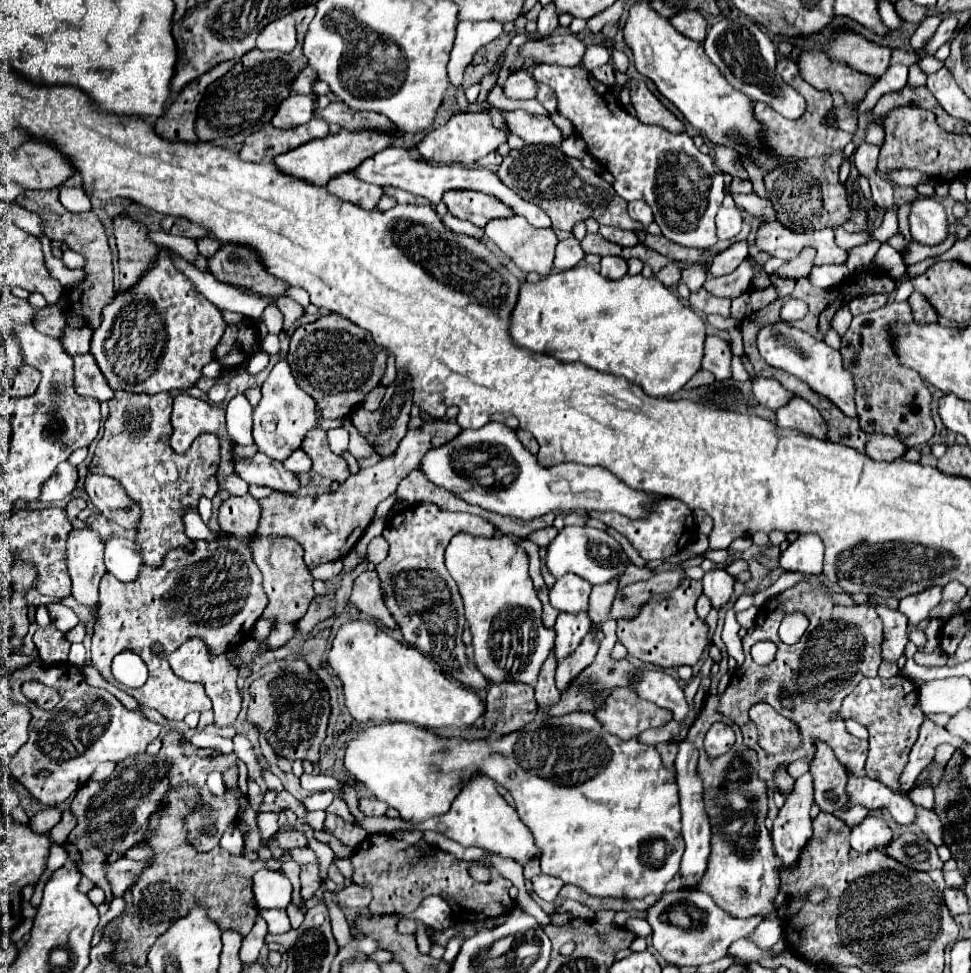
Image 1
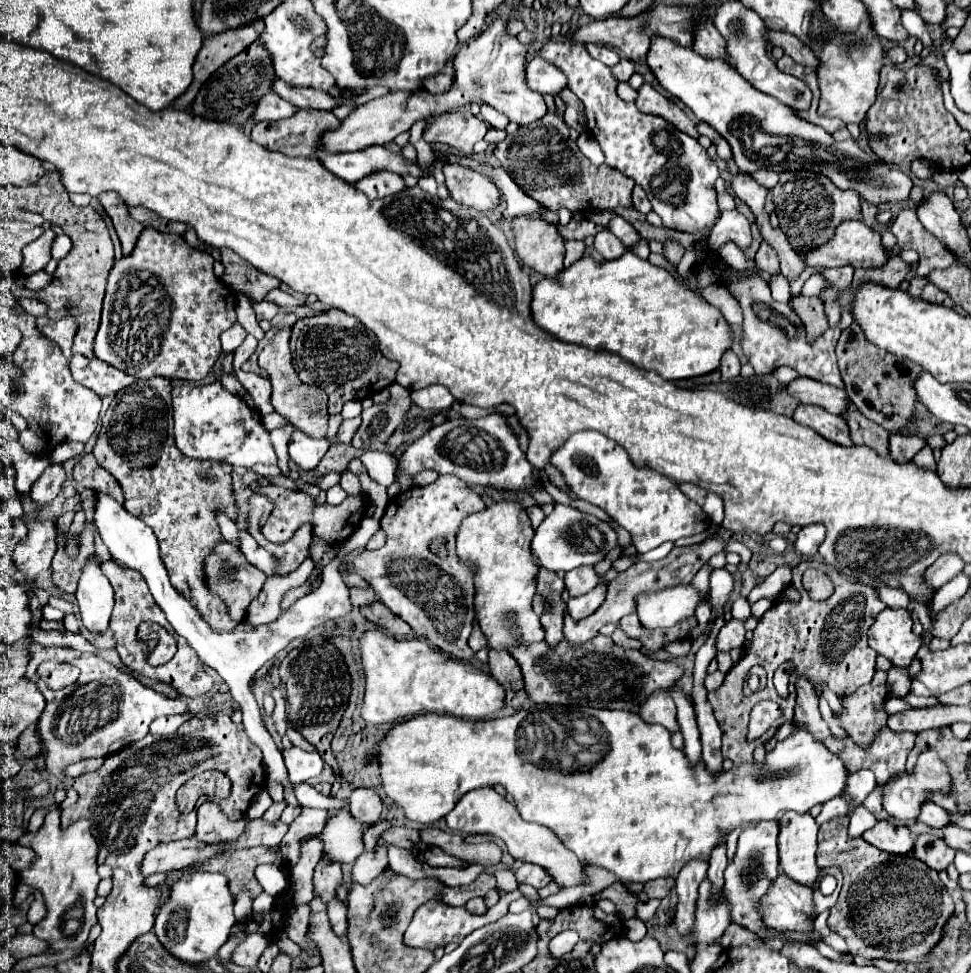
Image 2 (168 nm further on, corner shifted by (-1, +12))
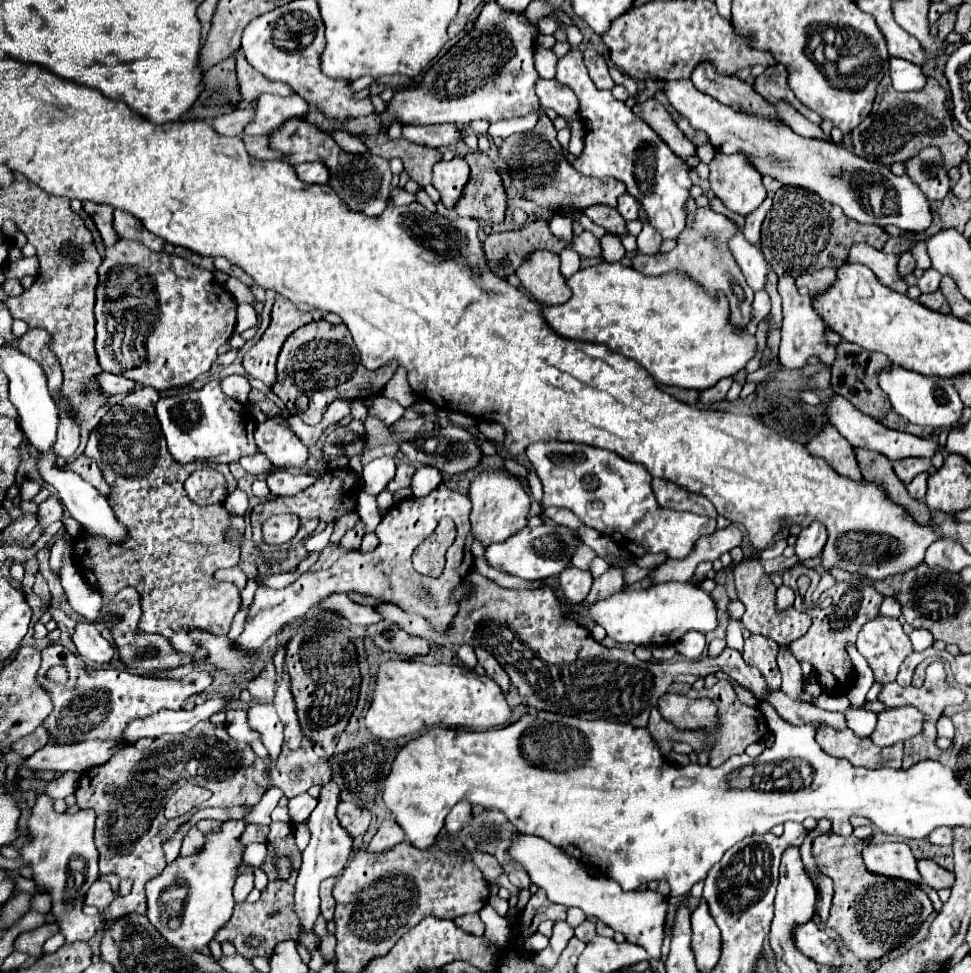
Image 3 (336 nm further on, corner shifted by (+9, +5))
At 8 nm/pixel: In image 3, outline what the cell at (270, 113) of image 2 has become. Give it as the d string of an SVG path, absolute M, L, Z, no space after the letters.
M255 108L235 110L231 114L223 114L221 118L217 118L217 122L213 122L213 128L223 136L243 136L245 128L253 122L253 118Z

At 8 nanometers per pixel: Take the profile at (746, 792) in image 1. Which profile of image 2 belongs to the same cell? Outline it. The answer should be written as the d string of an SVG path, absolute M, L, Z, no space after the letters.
M781 873L763 897L761 913L771 929L811 933L815 921L813 891L799 887L799 883L793 883L785 873Z

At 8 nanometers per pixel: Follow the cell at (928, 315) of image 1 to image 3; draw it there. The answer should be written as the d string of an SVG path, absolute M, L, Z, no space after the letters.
M937 290L937 292L931 292L931 294L921 294L919 296L919 302L935 312L941 312L941 314L951 314L951 308L947 304L947 300L943 298L943 294Z

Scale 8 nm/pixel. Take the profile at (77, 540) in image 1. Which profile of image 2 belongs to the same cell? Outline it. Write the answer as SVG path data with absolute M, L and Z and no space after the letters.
M97 557L91 559L79 579L77 605L83 625L93 633L105 633L113 611L113 587L101 573Z

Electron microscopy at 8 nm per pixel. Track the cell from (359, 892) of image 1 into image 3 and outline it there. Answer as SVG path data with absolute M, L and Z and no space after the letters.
M389 818L381 824L381 828L371 838L371 842L367 844L365 850L367 852L383 852L383 850L389 850L403 840L405 840L405 834L403 834L401 826L397 826L397 822L393 822L393 818Z

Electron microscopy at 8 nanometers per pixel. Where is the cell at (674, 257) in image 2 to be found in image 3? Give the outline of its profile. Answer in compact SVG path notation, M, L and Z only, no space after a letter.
M642 219L643 230L641 230L641 234L637 236L637 252L639 254L645 254L645 256L655 256L655 254L661 254L661 242L663 242L663 238L661 238L661 234L657 234L657 230L653 230L651 226L649 226L648 221L644 221Z

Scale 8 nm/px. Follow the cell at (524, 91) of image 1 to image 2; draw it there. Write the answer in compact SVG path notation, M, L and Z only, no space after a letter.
M537 55L527 65L527 83L533 91L557 95L567 87L567 77L553 63L547 63Z

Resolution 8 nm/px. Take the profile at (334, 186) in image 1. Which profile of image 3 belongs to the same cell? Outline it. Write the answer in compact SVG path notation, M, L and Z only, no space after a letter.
M391 188L389 200L391 200L393 204L397 204L397 206L405 206L405 204L415 202L415 196L409 194L409 192L405 192L405 190L401 190L401 188Z

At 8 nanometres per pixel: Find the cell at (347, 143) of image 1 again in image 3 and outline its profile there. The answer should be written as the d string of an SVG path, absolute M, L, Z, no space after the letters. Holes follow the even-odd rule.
M487 2L475 20L475 26L465 34L445 56L423 76L419 88L399 90L387 102L387 110L381 112L381 130L389 130L391 122L429 126L429 124L469 124L473 120L511 120L539 112L539 98L535 96L533 84L539 78L533 66L533 44L537 28L529 26L523 14L505 12L497 2ZM491 66L491 74L483 72ZM461 82L483 82L469 94L461 94Z

